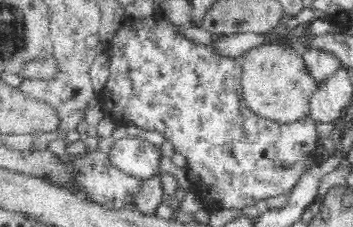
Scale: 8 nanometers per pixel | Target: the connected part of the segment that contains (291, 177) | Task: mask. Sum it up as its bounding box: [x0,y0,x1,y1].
[101,16,319,210]

